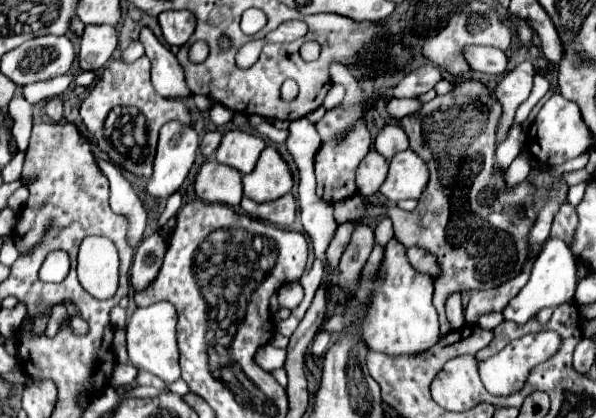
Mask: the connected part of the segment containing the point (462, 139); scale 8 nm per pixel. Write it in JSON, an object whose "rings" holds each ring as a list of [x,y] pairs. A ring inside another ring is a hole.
{"rings":[[[464,81],[448,95],[438,95],[434,101],[426,103],[420,111],[402,117],[402,129],[410,139],[414,153],[422,157],[428,165],[430,179],[422,191],[420,203],[414,211],[404,211],[398,207],[388,207],[386,215],[394,223],[394,235],[404,245],[416,245],[434,253],[442,265],[442,275],[436,277],[436,311],[440,315],[440,333],[450,331],[450,323],[444,313],[444,301],[450,293],[470,291],[470,289],[492,289],[514,275],[520,273],[528,257],[528,229],[534,225],[536,207],[532,201],[532,185],[528,181],[514,189],[508,189],[502,175],[492,175],[494,153],[496,153],[496,125],[502,113],[500,103],[490,97],[490,91],[480,81]]]}

